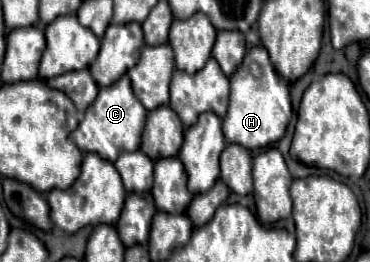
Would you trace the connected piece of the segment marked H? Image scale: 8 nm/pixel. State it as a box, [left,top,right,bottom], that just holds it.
[223,47,291,149]

